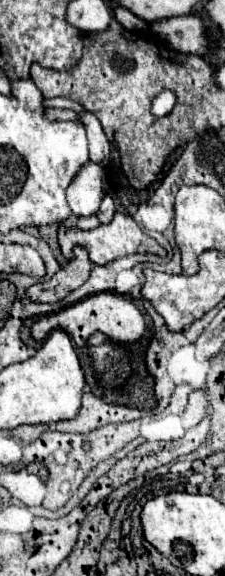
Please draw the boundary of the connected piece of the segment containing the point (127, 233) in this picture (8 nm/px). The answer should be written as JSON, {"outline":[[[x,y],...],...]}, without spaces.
{"outline":[[[116,212],[114,214],[114,220],[110,224],[100,224],[98,228],[90,230],[90,232],[84,232],[84,230],[78,230],[78,228],[60,228],[58,230],[58,242],[60,242],[60,248],[62,248],[62,254],[72,260],[74,258],[74,252],[72,248],[76,244],[84,246],[90,254],[90,260],[98,266],[104,266],[112,260],[118,260],[118,258],[124,258],[124,256],[130,256],[130,254],[160,254],[160,256],[166,256],[166,250],[150,236],[146,236],[142,232],[142,228],[132,220],[130,214],[122,214],[122,212]]]}

